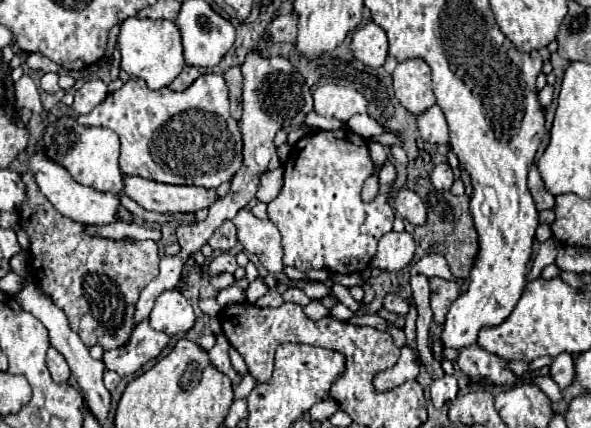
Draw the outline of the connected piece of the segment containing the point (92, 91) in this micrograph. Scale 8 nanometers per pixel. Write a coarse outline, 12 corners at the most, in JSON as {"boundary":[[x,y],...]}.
{"boundary":[[102,79],[76,89],[72,109],[90,113],[108,95]]}

